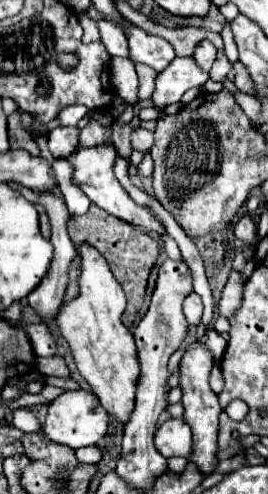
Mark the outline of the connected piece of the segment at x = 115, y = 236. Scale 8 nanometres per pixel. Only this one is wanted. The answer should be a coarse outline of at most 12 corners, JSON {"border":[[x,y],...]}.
{"border":[[90,204],[68,220],[94,246],[126,292],[124,326],[140,314],[160,244]]}

